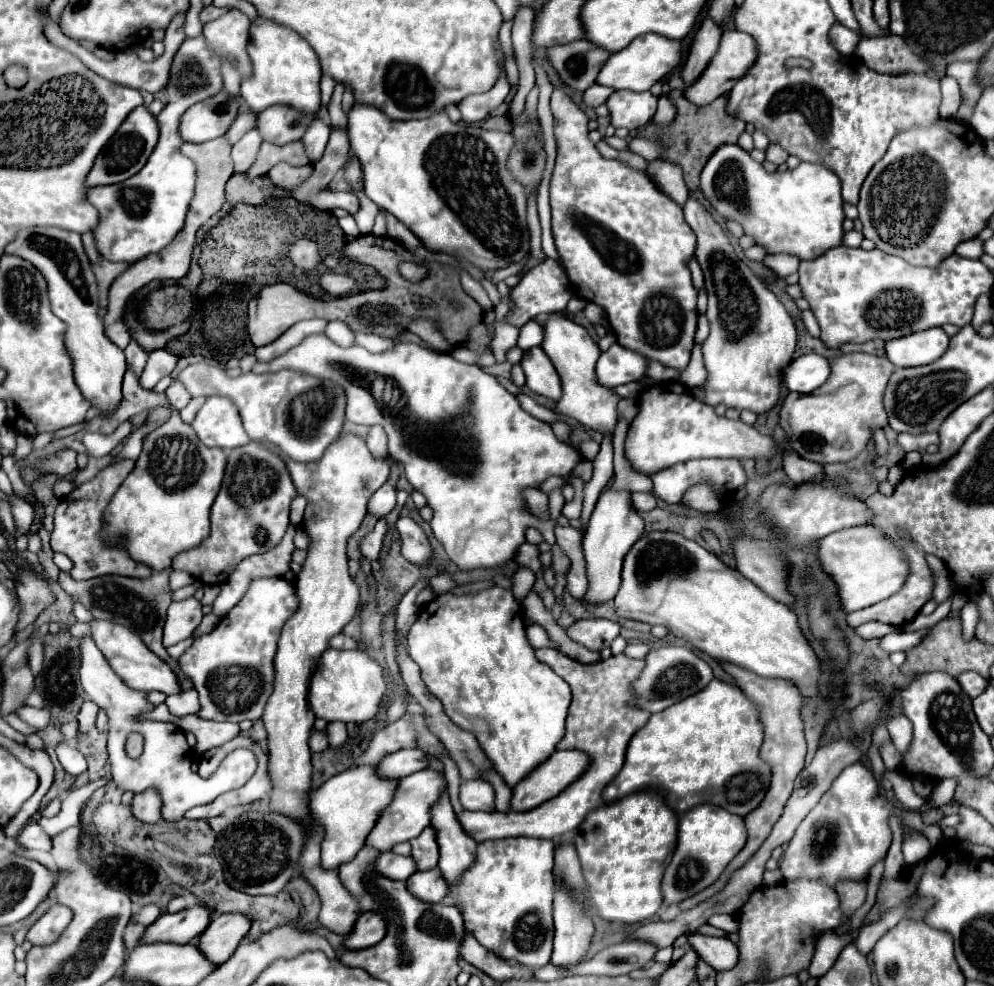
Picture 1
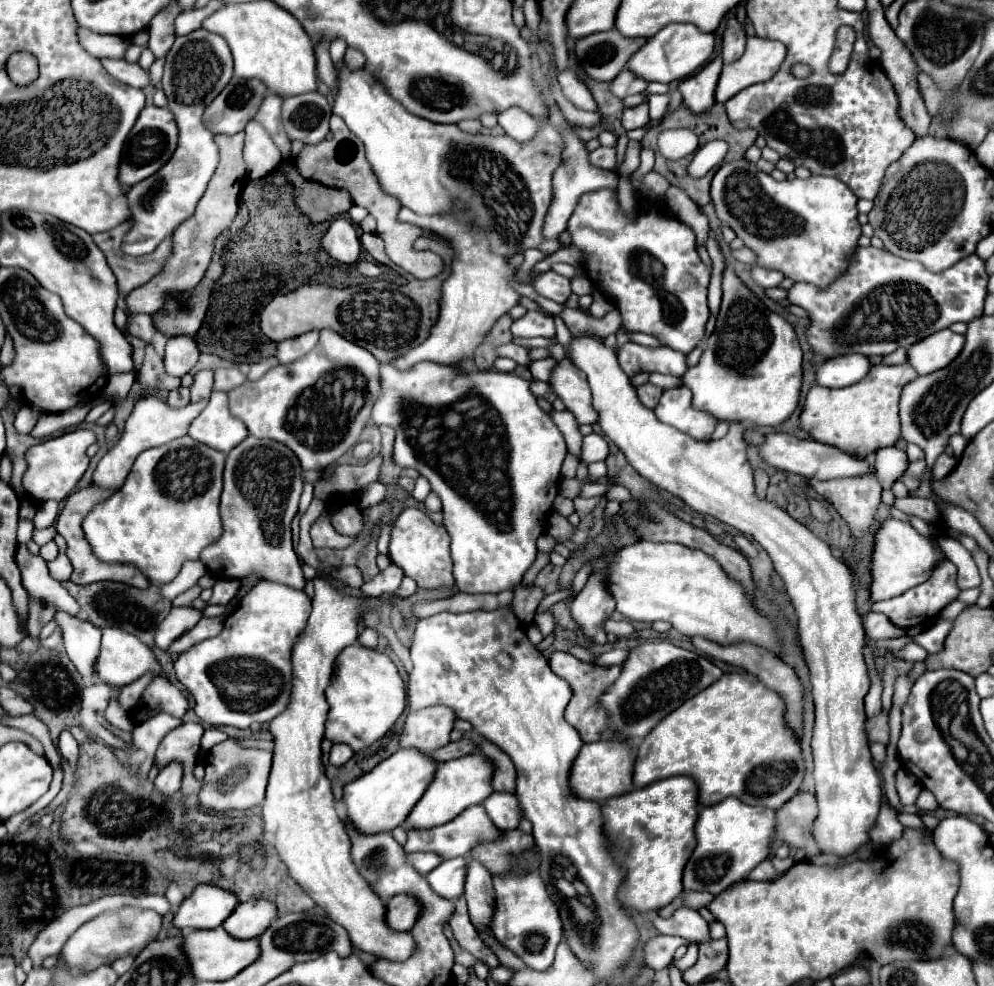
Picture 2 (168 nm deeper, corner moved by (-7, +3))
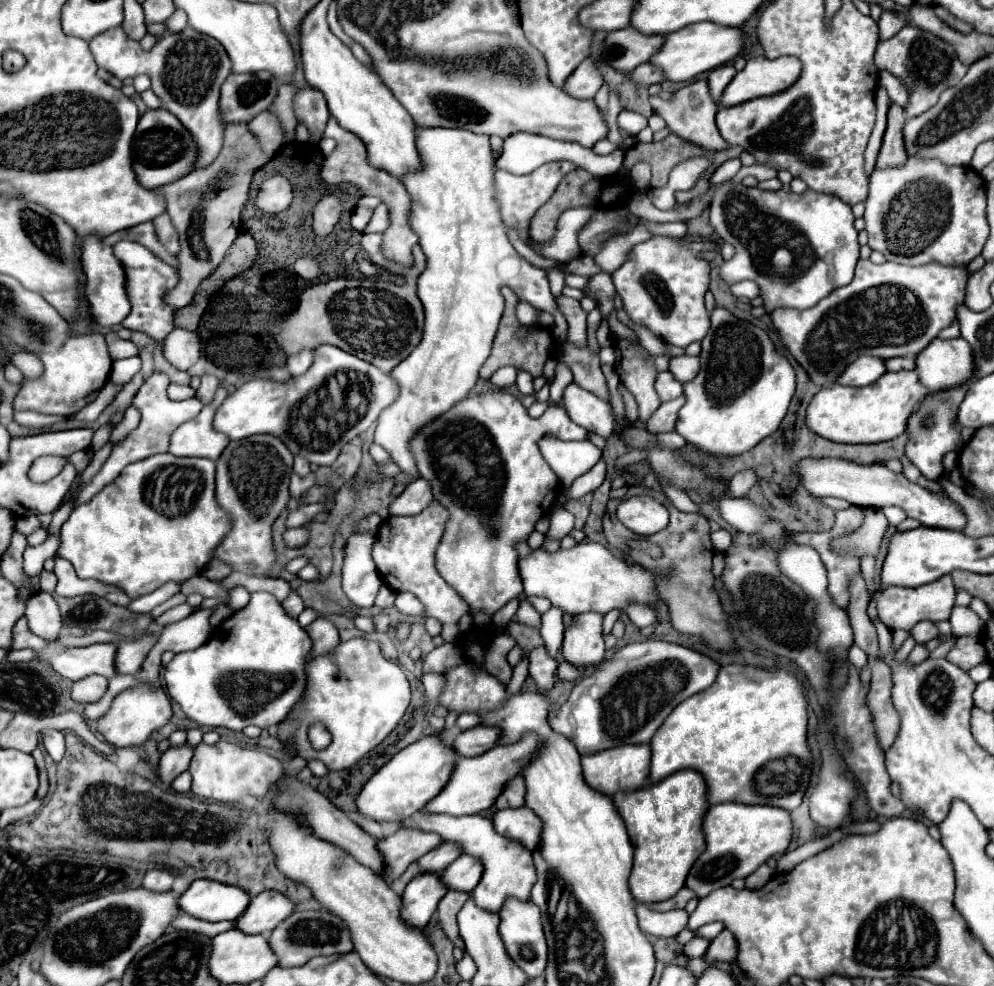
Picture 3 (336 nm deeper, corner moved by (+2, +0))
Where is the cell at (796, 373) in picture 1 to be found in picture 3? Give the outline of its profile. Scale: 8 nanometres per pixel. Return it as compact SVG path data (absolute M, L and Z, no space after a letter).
M860 356L844 370L844 374L838 378L838 384L842 384L842 386L870 386L884 372L886 372L884 360L880 360L876 356Z

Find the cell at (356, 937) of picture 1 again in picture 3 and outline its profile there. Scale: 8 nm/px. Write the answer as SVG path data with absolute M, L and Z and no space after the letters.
M418 874L402 894L402 918L416 928L424 928L436 912L440 898L446 896L446 892L448 890L444 888L440 874Z

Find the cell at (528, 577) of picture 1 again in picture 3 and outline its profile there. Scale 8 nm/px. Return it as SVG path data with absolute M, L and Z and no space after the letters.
M540 646L530 652L530 676L536 682L536 688L540 692L550 692L554 688L554 670L558 662L548 656L546 648Z

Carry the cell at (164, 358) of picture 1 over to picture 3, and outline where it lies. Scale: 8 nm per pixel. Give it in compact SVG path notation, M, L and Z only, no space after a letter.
M174 328L162 346L166 360L178 370L188 370L200 358L200 338L192 330Z

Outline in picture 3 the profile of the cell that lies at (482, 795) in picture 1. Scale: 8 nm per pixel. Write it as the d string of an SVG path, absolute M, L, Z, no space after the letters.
M530 808L498 810L492 822L500 836L524 844L524 848L528 848L530 852L540 846L540 832L544 824Z

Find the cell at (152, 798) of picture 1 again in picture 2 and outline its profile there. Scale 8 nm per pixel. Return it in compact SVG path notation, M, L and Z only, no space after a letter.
M171 763L167 767L163 767L159 771L159 775L155 777L155 789L157 793L161 793L163 797L173 797L179 787L181 787L181 765L179 763Z

